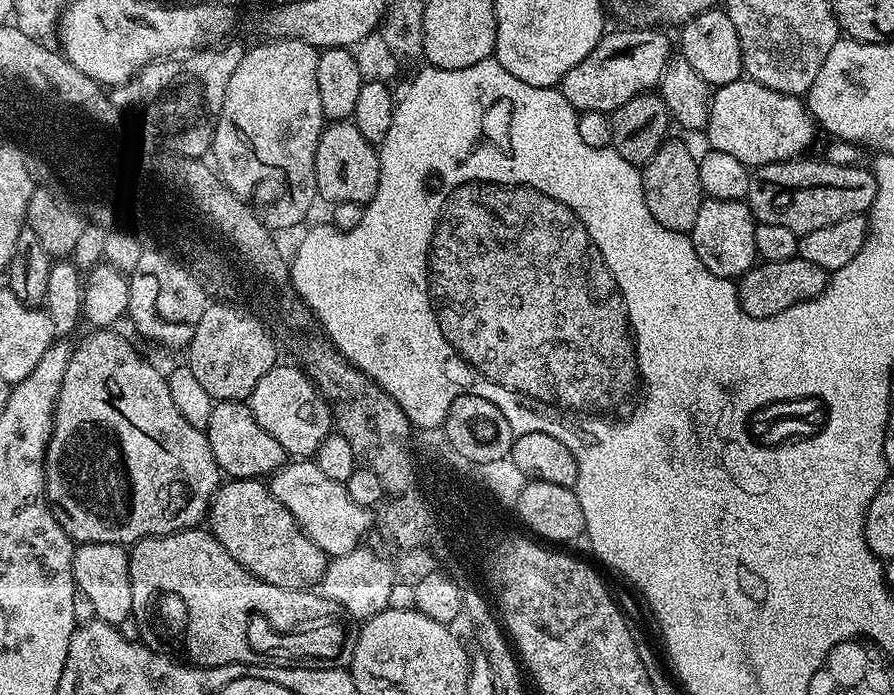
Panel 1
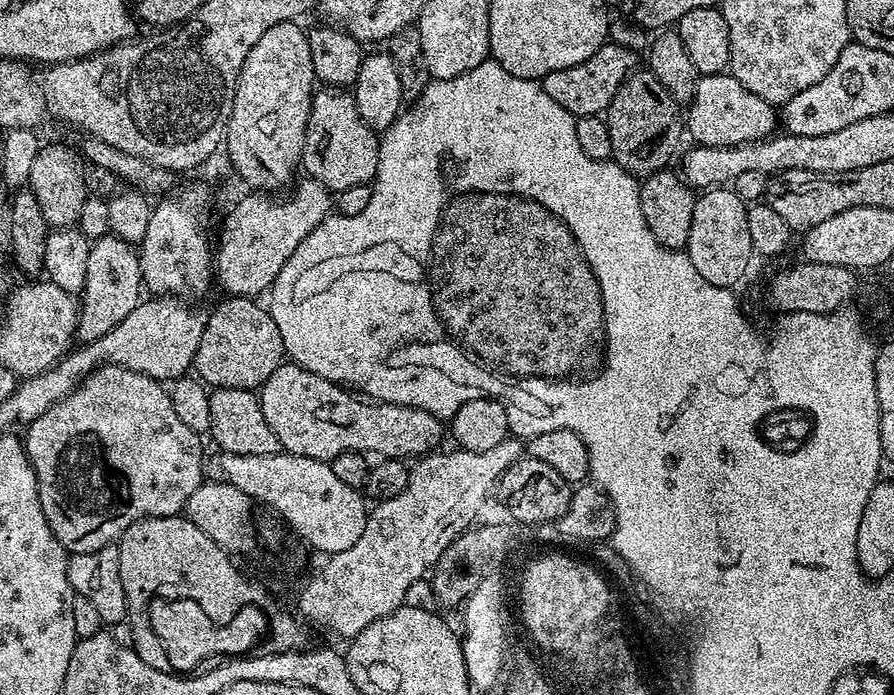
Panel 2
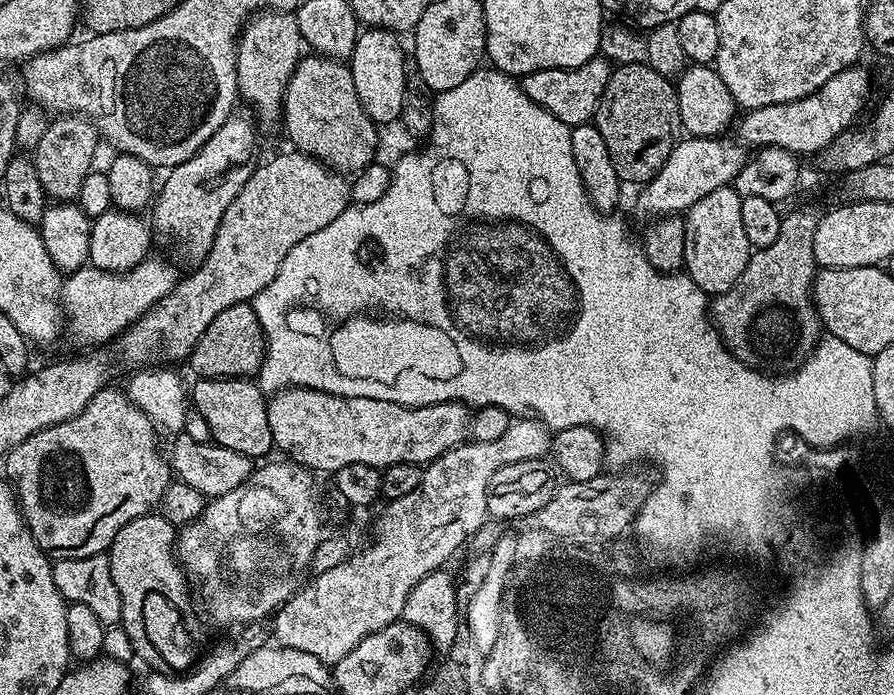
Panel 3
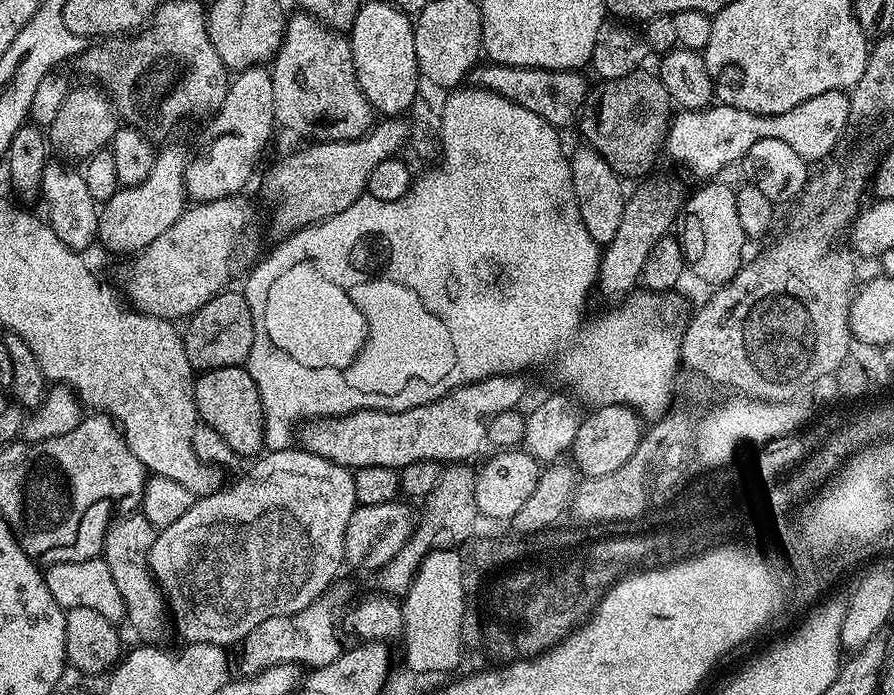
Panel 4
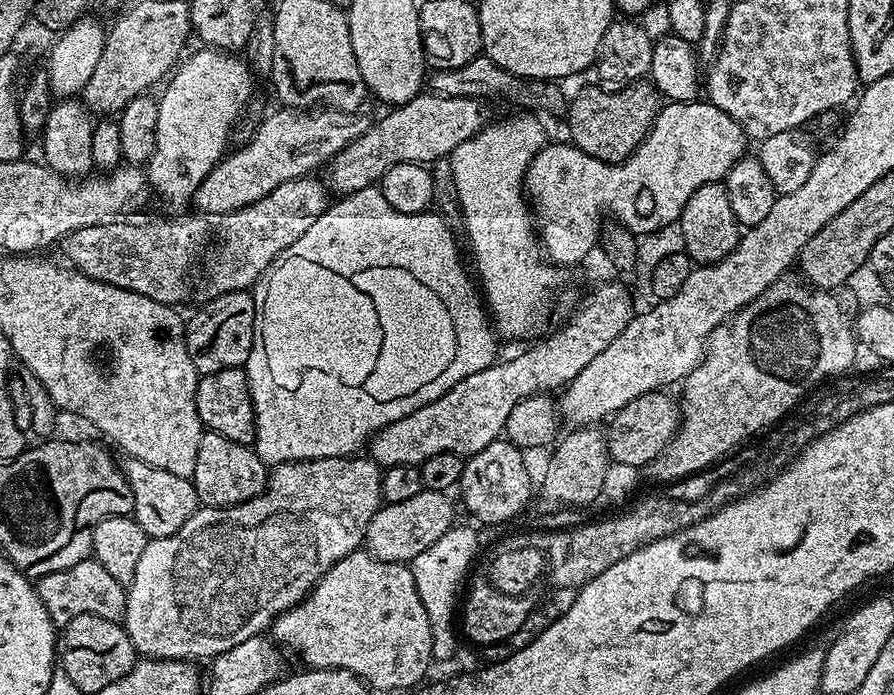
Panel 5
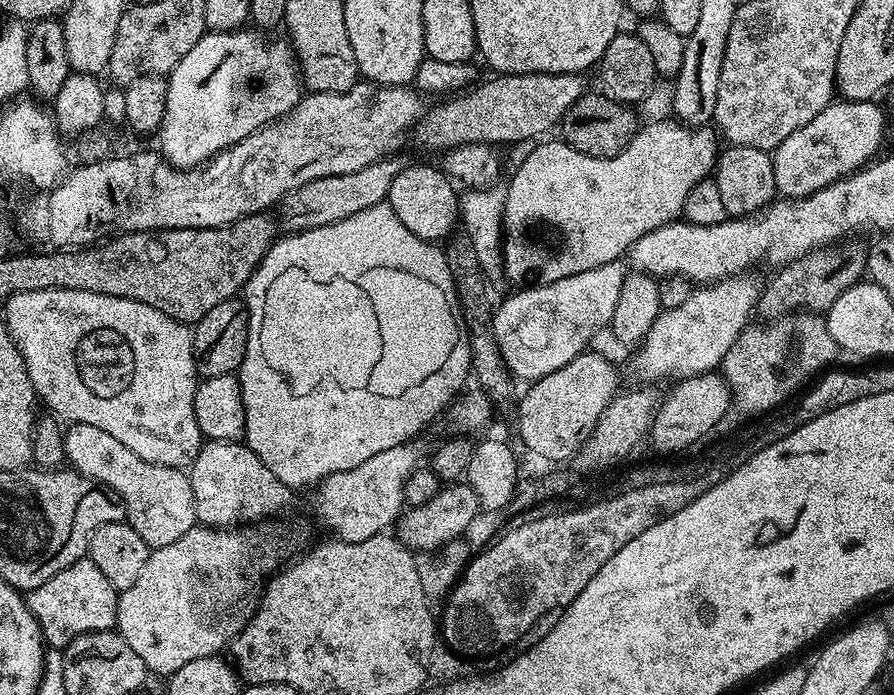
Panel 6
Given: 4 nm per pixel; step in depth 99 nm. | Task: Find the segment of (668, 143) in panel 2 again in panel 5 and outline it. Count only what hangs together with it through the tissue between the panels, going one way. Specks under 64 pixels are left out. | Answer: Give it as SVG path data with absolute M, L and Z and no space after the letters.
M633 82L613 90L608 86L584 88L567 105L567 139L586 154L607 164L622 162L646 138L662 107L662 97L651 83Z

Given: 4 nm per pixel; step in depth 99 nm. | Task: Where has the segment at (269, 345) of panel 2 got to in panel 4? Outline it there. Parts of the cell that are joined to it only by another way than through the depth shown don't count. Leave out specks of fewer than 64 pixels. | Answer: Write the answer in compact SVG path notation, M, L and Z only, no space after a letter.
M225 290L220 292L206 306L202 306L187 317L182 328L186 358L193 369L207 370L222 366L241 366L247 361L250 346L254 346L254 318L243 291Z

